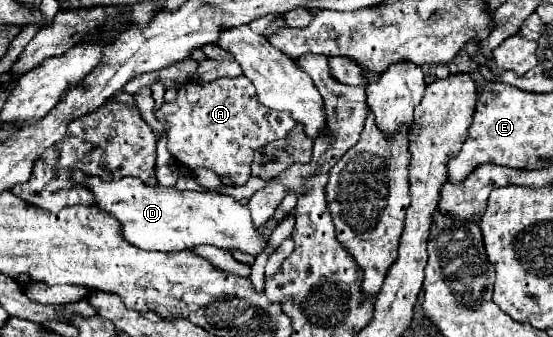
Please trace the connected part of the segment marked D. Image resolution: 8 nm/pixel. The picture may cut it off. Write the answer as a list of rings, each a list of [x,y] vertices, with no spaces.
[[[73,174],[75,182],[85,184],[97,198],[97,208],[113,214],[123,228],[123,236],[137,248],[157,252],[181,252],[201,244],[223,248],[225,252],[241,250],[251,256],[259,256],[269,238],[265,238],[251,220],[247,206],[231,196],[215,192],[181,192],[177,188],[147,186],[139,178],[121,178],[115,182],[103,182],[101,178],[87,178],[85,174]]]

